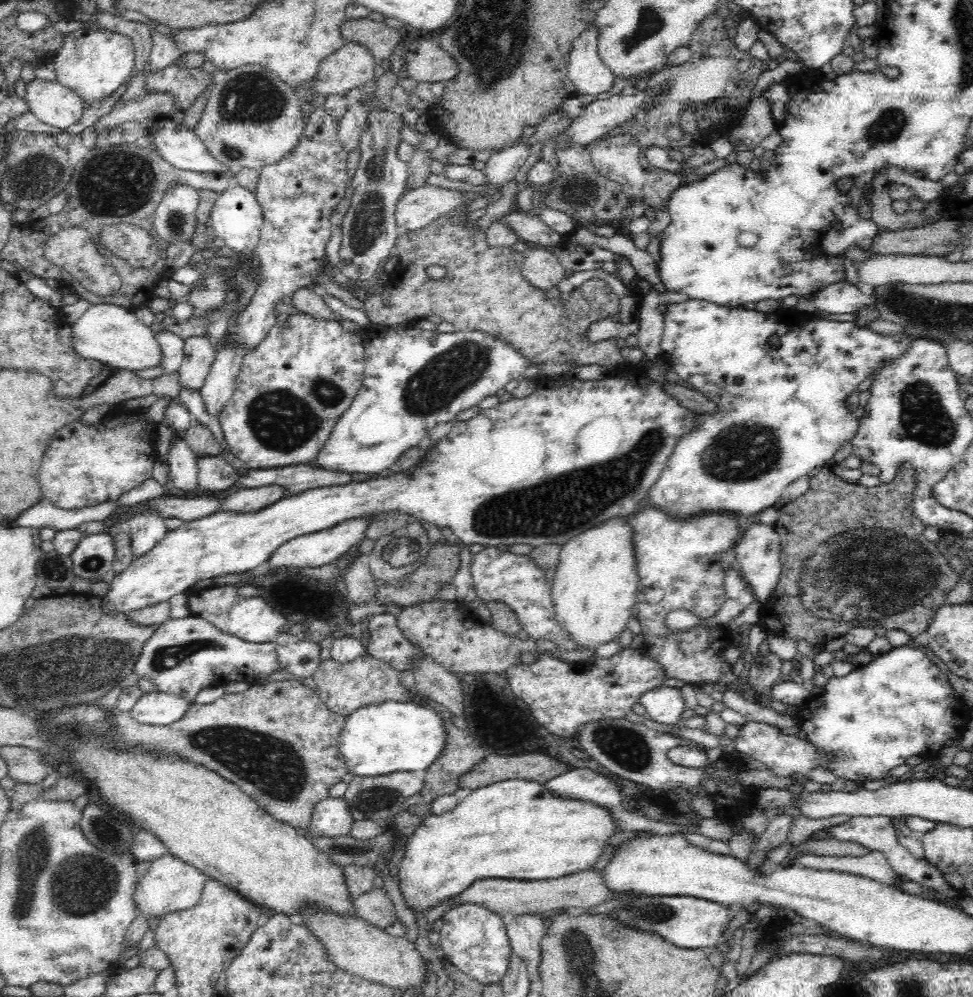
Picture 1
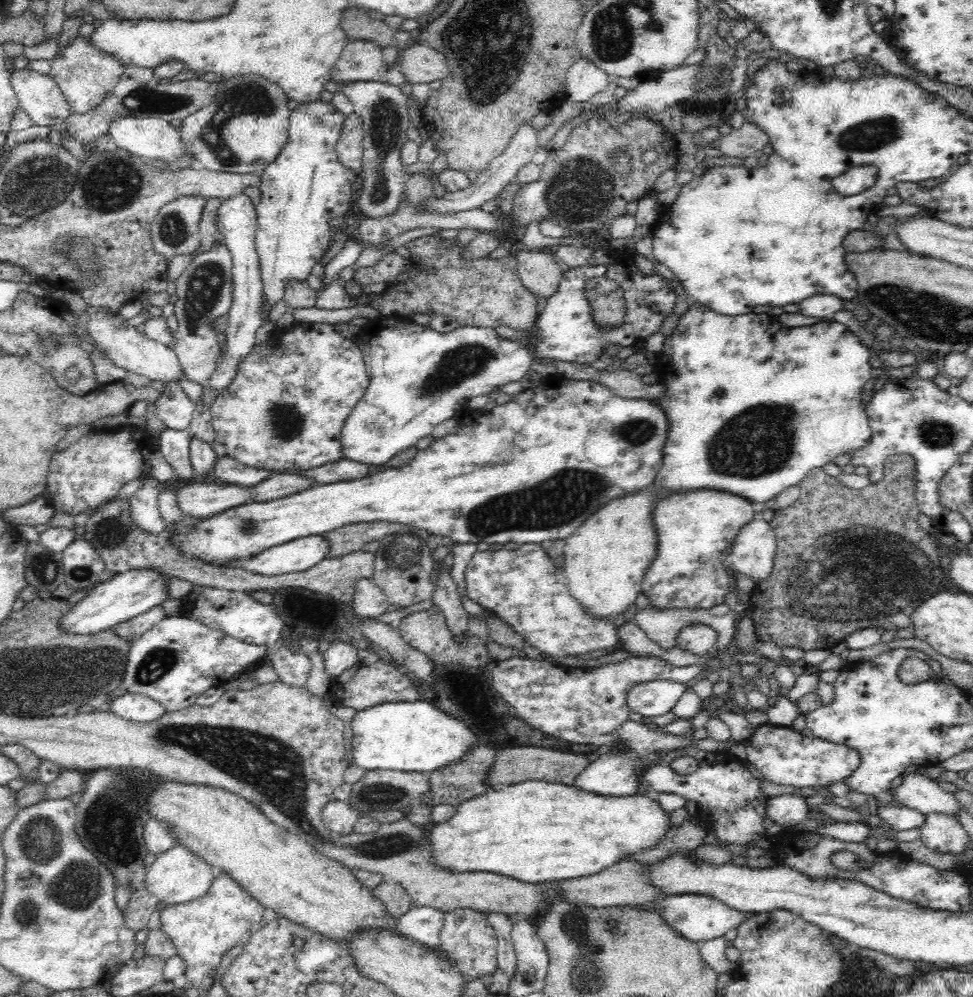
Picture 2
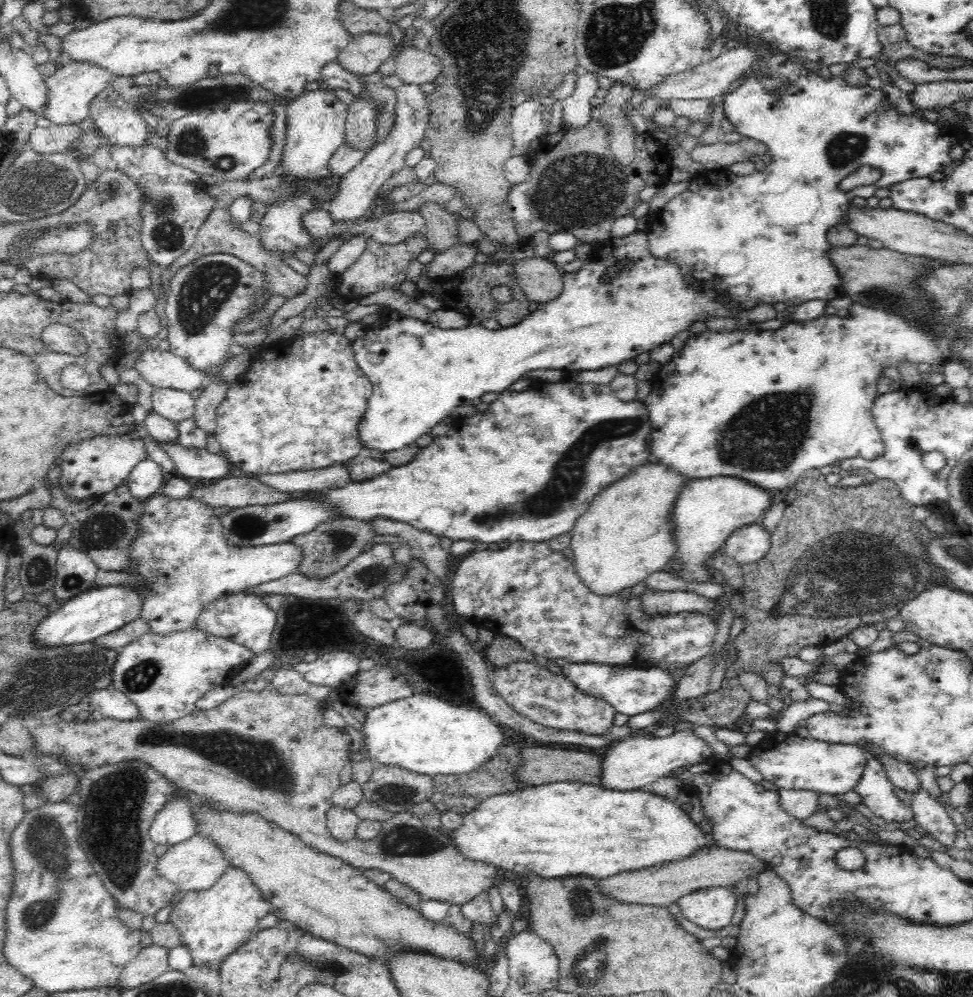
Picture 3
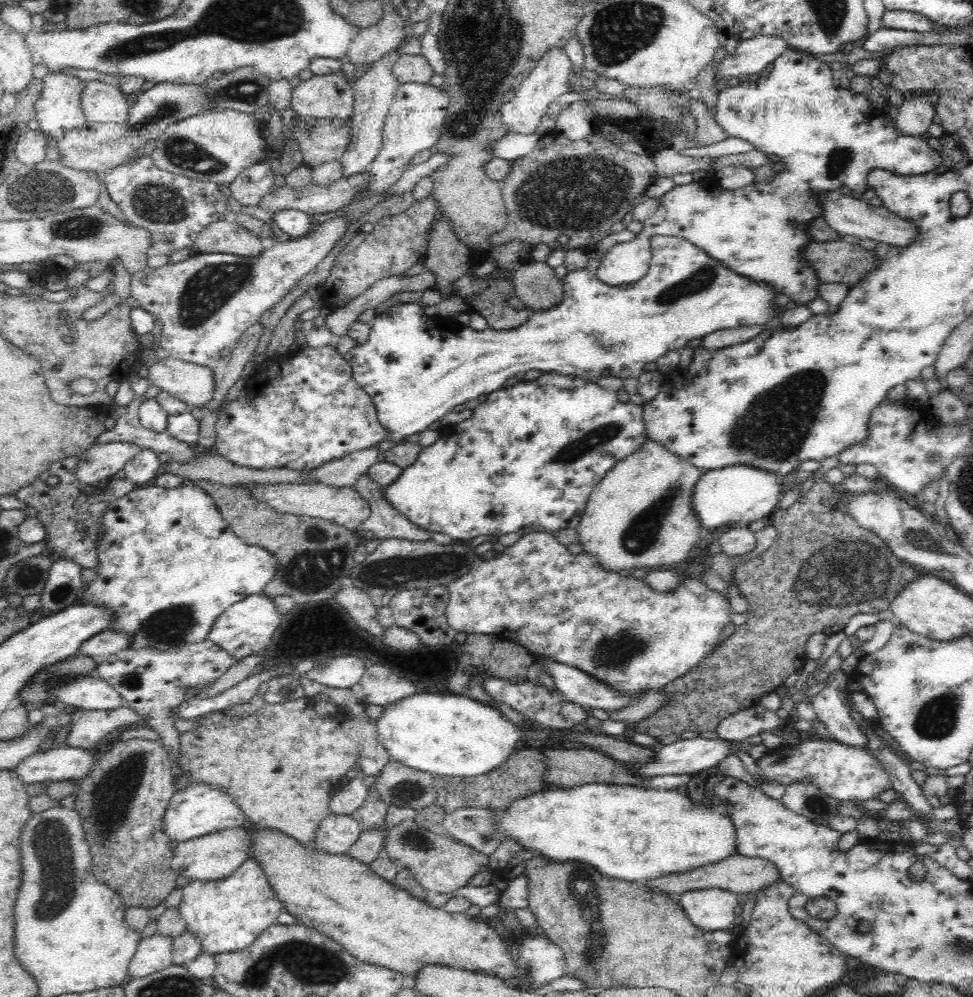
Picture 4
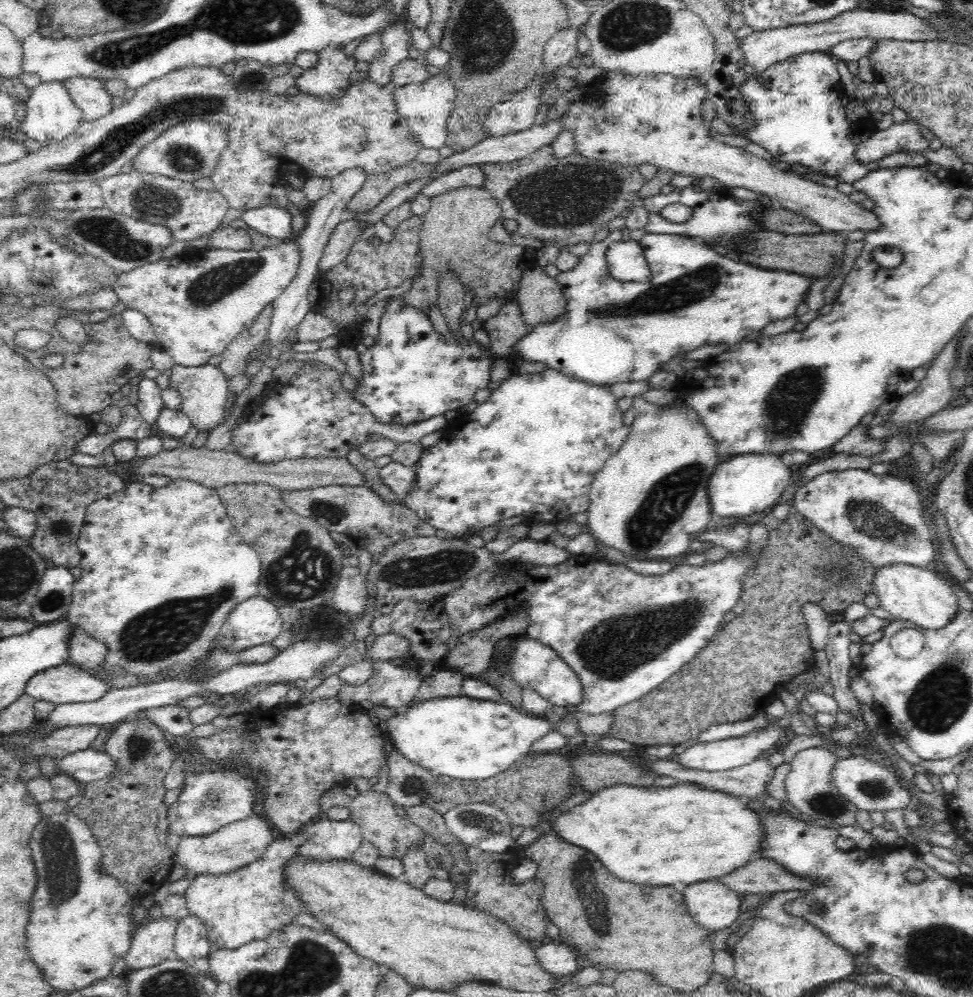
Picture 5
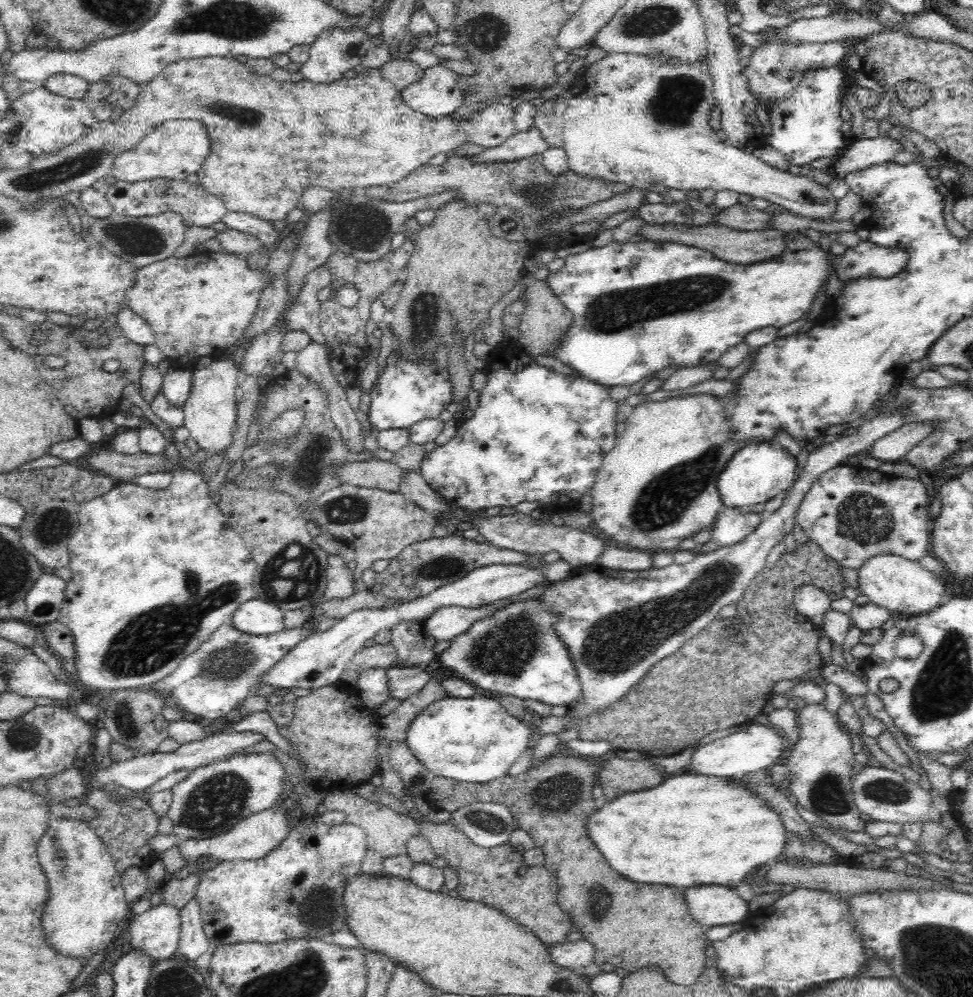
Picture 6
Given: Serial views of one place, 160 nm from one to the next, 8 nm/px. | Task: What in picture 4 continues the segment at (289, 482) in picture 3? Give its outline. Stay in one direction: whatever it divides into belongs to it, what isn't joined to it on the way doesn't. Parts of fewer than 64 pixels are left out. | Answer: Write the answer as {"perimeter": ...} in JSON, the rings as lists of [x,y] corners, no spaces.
{"perimeter":[[[371,447],[363,449],[342,460],[334,460],[319,465],[311,472],[311,478],[316,483],[328,484],[330,486],[348,486],[354,484],[356,478],[376,464],[379,460],[379,448]]]}

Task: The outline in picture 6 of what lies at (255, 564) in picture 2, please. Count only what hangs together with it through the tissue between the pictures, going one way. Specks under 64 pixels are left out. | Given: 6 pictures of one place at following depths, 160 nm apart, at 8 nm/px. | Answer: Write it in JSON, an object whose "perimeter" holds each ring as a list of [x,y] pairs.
{"perimeter":[[[133,384],[124,387],[122,392],[122,400],[130,404],[142,405],[143,414],[149,418],[154,427],[158,427],[166,438],[166,446],[164,452],[168,454],[171,461],[175,462],[176,470],[172,472],[171,483],[160,490],[152,490],[134,483],[120,483],[102,496],[97,496],[88,502],[85,502],[79,511],[76,532],[70,536],[68,541],[69,562],[67,568],[71,572],[70,581],[66,582],[64,588],[64,600],[60,606],[59,616],[57,618],[60,623],[66,625],[72,633],[72,643],[74,643],[74,665],[76,666],[76,675],[80,683],[86,686],[87,690],[94,696],[102,695],[116,690],[124,689],[149,689],[154,682],[162,680],[164,676],[168,676],[170,672],[176,670],[178,664],[185,660],[189,655],[198,648],[198,644],[202,644],[204,640],[208,640],[208,636],[222,624],[231,622],[233,612],[244,602],[256,599],[255,588],[253,587],[253,578],[255,575],[256,565],[254,559],[242,538],[232,529],[226,521],[226,518],[219,510],[219,506],[212,501],[208,493],[206,482],[202,480],[199,473],[188,470],[186,468],[187,460],[182,458],[180,451],[172,444],[173,433],[160,418],[152,412],[150,404],[143,403],[143,397],[140,391],[136,390]]]}

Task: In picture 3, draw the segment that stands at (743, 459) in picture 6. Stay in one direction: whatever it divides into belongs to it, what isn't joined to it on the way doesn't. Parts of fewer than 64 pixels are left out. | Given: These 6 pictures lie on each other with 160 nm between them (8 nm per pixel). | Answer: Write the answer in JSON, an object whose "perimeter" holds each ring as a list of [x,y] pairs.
{"perimeter":[[[710,476],[686,482],[674,506],[676,524],[673,535],[677,542],[677,553],[673,560],[682,562],[679,576],[688,582],[706,582],[706,559],[716,550],[721,551],[724,540],[737,528],[753,524],[765,515],[772,502],[768,490],[737,476]]]}

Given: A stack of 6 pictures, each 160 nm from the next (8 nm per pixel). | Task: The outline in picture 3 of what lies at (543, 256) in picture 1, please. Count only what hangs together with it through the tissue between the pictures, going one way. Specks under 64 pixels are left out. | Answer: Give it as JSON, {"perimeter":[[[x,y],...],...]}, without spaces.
{"perimeter":[[[548,258],[512,261],[516,282],[529,301],[539,304],[556,300],[563,289],[563,274]]]}

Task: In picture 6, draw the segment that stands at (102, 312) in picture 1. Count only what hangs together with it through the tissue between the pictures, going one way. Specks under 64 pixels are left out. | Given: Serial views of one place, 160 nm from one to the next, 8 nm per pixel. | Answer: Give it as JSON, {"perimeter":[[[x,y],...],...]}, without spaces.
{"perimeter":[[[232,356],[224,360],[213,361],[203,370],[197,369],[192,376],[192,392],[183,408],[183,426],[188,428],[190,438],[196,442],[200,450],[208,452],[208,456],[216,456],[228,448],[233,443],[233,435],[236,430],[236,420],[238,418],[236,389],[242,379],[240,370],[237,369],[236,363]]]}

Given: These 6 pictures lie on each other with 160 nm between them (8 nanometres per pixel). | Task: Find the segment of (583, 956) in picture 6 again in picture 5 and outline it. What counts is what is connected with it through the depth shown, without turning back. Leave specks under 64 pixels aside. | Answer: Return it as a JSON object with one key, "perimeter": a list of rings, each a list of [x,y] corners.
{"perimeter":[[[560,941],[543,944],[535,950],[535,953],[541,967],[554,976],[562,977],[570,973],[576,974],[582,966],[576,951]]]}

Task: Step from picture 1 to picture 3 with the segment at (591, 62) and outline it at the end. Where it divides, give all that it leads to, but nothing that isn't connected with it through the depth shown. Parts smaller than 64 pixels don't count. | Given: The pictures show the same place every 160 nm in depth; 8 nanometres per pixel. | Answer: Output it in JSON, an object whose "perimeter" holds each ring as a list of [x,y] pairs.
{"perimeter":[[[579,72],[576,90],[562,102],[563,128],[566,126],[580,128],[592,120],[590,99],[598,87],[594,73]]]}

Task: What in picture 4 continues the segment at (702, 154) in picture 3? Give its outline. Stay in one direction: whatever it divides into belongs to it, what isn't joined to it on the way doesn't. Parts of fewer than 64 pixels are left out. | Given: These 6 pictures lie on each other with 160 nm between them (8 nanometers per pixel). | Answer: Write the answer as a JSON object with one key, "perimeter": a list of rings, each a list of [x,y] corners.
{"perimeter":[[[661,148],[651,154],[654,161],[654,179],[673,178],[675,175],[688,174],[696,170],[710,172],[710,159],[695,159],[684,156],[673,148]]]}

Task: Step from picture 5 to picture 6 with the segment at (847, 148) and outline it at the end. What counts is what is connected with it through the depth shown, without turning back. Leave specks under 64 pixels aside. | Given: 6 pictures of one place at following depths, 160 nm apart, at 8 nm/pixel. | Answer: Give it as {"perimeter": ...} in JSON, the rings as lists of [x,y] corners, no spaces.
{"perimeter":[[[836,66],[808,73],[791,97],[773,104],[769,114],[772,132],[766,138],[768,144],[784,154],[791,165],[804,166],[818,158],[832,156],[836,160],[842,156],[847,151],[844,149],[846,140],[840,131],[843,123],[840,107],[847,89],[844,84],[848,84],[848,80],[844,80],[844,73]]]}

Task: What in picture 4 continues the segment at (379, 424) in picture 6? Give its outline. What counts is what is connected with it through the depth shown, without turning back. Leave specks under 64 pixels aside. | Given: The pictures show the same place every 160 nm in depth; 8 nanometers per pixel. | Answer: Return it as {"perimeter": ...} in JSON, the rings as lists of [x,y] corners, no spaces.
{"perimeter":[[[621,231],[611,232],[600,242],[587,245],[584,248],[588,253],[587,265],[580,270],[567,271],[561,278],[564,289],[561,303],[553,309],[530,313],[528,322],[512,330],[476,331],[468,326],[454,332],[448,326],[437,326],[435,317],[424,316],[422,304],[417,301],[399,302],[376,314],[368,341],[351,346],[343,359],[352,370],[353,380],[373,401],[378,421],[388,431],[388,440],[398,441],[426,430],[455,406],[499,390],[518,372],[541,370],[590,380],[610,377],[642,380],[646,364],[655,362],[668,351],[682,351],[690,340],[704,338],[716,330],[766,324],[782,314],[780,308],[774,306],[776,292],[768,284],[744,280],[744,276],[714,262],[701,248],[679,236],[652,235],[649,240],[651,261],[646,276],[633,283],[608,286],[597,277],[597,270],[604,252],[620,242],[624,242]]]}

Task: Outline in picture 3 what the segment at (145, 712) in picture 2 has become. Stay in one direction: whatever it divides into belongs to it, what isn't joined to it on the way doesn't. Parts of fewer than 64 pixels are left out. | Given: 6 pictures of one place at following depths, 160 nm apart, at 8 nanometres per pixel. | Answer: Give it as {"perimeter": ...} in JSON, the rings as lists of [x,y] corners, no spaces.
{"perimeter":[[[96,688],[86,694],[91,711],[98,711],[104,719],[133,721],[138,719],[138,707],[123,692]]]}

